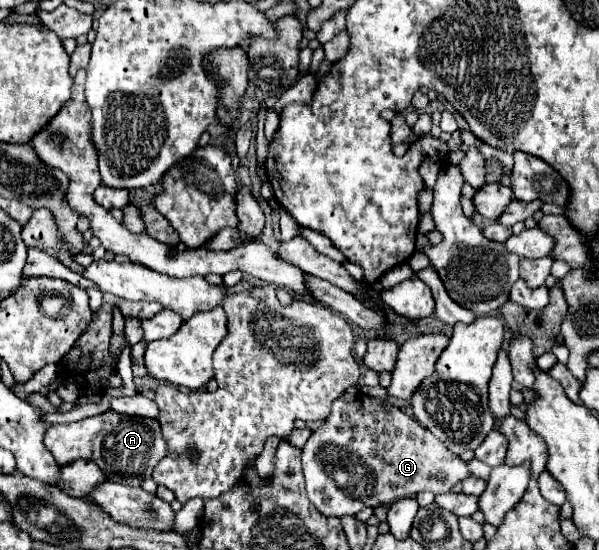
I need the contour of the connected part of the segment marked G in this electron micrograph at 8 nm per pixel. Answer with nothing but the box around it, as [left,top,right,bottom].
[302,392,470,516]

